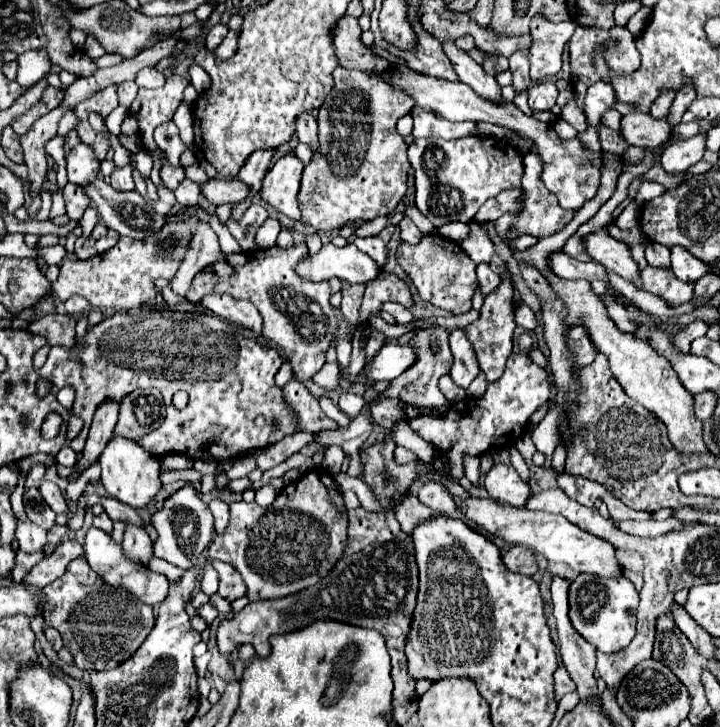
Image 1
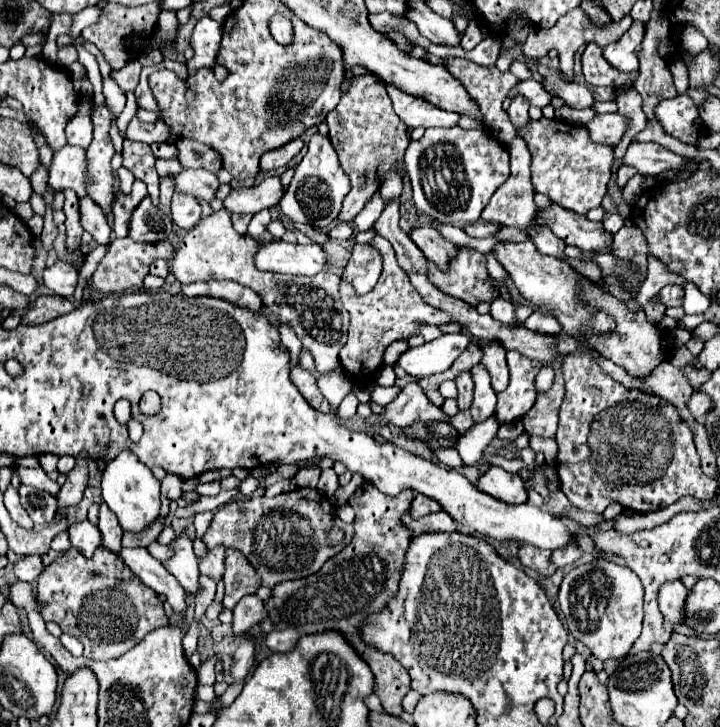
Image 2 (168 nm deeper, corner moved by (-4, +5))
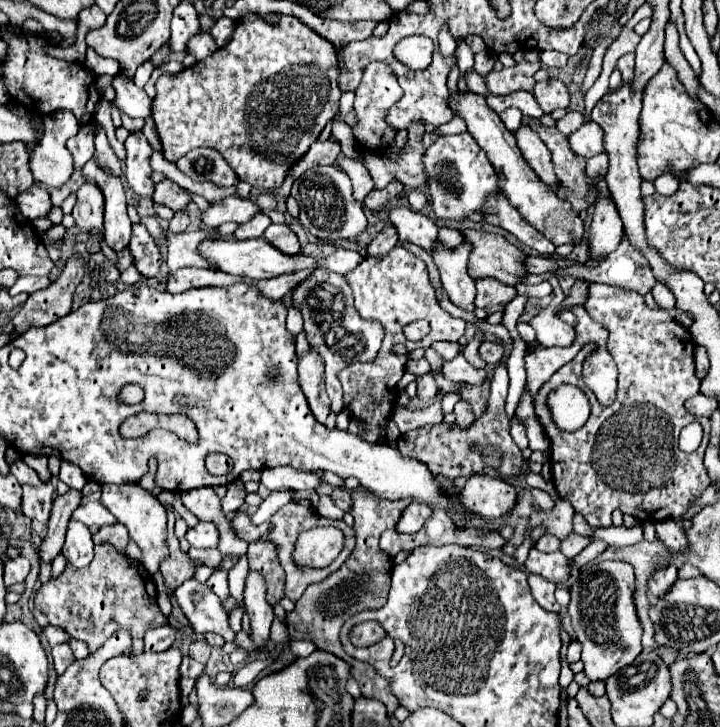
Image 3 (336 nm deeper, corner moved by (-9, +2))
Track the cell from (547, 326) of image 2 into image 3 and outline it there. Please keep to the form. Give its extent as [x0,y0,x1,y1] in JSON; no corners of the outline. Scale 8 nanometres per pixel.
[529,277,575,347]

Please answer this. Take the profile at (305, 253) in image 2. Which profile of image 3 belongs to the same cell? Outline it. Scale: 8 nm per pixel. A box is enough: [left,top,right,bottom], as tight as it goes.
[199,239,315,279]

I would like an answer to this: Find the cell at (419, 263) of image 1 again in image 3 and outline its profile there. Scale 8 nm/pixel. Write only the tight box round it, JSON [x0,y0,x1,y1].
[475,279,517,315]

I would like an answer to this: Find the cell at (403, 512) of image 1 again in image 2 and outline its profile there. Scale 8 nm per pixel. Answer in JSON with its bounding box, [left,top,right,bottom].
[402,510,456,536]

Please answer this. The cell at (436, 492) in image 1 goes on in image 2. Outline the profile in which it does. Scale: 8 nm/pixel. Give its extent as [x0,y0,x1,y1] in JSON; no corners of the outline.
[410,494,442,518]

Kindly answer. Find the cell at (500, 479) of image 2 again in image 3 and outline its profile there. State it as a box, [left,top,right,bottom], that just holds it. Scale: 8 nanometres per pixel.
[459,475,517,519]

